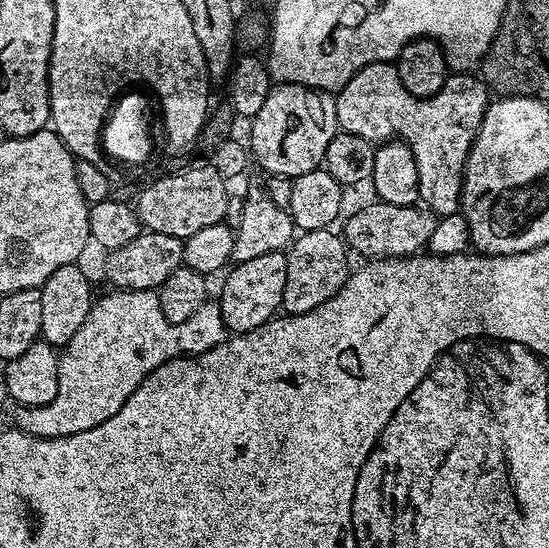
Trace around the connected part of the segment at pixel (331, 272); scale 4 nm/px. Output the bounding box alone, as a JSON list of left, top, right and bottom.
[282,228,352,314]

